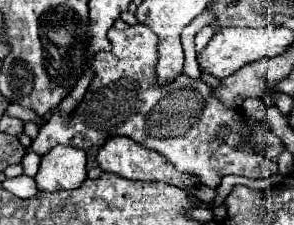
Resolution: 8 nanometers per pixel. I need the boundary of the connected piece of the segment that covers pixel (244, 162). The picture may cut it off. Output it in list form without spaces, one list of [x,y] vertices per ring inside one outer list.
[[[143,23],[127,25],[119,31],[115,27],[107,33],[111,51],[99,51],[91,59],[93,81],[83,101],[69,117],[55,111],[39,129],[31,149],[45,155],[55,145],[71,145],[79,149],[101,147],[105,139],[123,135],[135,143],[161,153],[177,171],[193,173],[203,185],[217,187],[223,175],[243,175],[251,179],[271,177],[277,173],[277,163],[263,153],[253,153],[245,145],[229,147],[219,135],[223,129],[237,131],[245,139],[245,115],[231,109],[217,95],[215,89],[201,79],[179,75],[167,85],[157,83],[157,35]]]

